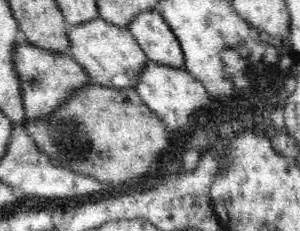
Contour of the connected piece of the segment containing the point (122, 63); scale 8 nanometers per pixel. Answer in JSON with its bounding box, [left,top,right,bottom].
[66,17,149,89]

